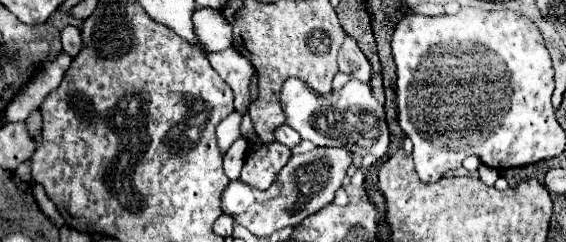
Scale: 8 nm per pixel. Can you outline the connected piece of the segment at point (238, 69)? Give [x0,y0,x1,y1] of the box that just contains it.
[208,47,254,115]

